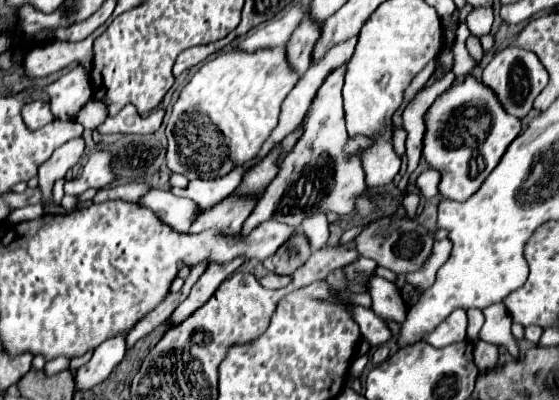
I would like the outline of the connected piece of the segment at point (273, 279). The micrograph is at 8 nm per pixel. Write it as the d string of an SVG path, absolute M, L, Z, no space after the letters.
M268 272L264 278L260 278L258 280L264 288L284 288L286 286L286 282L290 282L290 276L278 276L278 274L274 274L274 272Z

